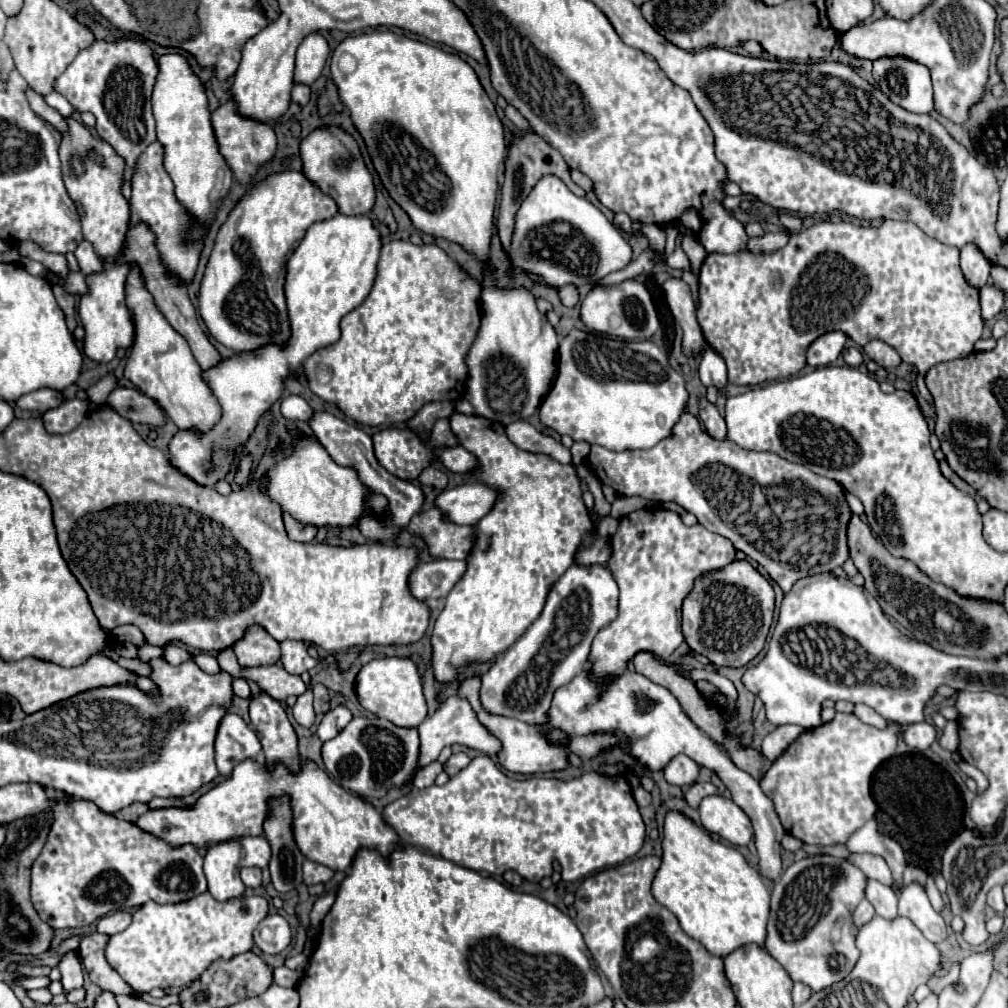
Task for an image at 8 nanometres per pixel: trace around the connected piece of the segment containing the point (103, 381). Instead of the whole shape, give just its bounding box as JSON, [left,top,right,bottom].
[87,372,117,405]

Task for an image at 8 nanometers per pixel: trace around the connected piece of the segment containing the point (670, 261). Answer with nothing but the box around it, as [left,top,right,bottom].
[667,235,689,271]

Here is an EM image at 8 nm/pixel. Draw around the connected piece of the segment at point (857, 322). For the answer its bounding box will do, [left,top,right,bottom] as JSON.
[697,219,985,385]

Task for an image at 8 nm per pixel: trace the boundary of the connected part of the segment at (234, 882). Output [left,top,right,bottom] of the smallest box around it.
[203,837,271,901]

